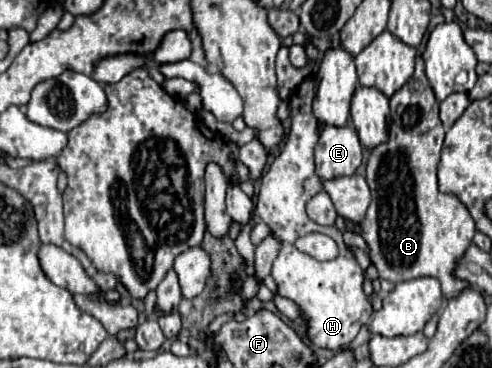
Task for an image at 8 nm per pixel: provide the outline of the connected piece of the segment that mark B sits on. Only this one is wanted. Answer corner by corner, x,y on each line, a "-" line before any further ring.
420,55
416,57
416,71
410,77
410,81
390,99
390,117
392,123
390,123
388,143
376,147
370,153
368,167
366,167
366,181
372,191
372,203
360,229
364,241
368,243
368,257
372,265
378,269
378,275
382,279
400,283
416,277
436,277
442,285
442,295
446,299
454,299
464,289
470,287
468,281
454,277
454,271
460,259
464,257
464,253
468,251
468,247
472,245
476,227
468,209
454,195
442,193
440,197
438,191
436,165
440,161
440,149
444,143
444,127
442,121
438,119
438,101
424,73
424,61

